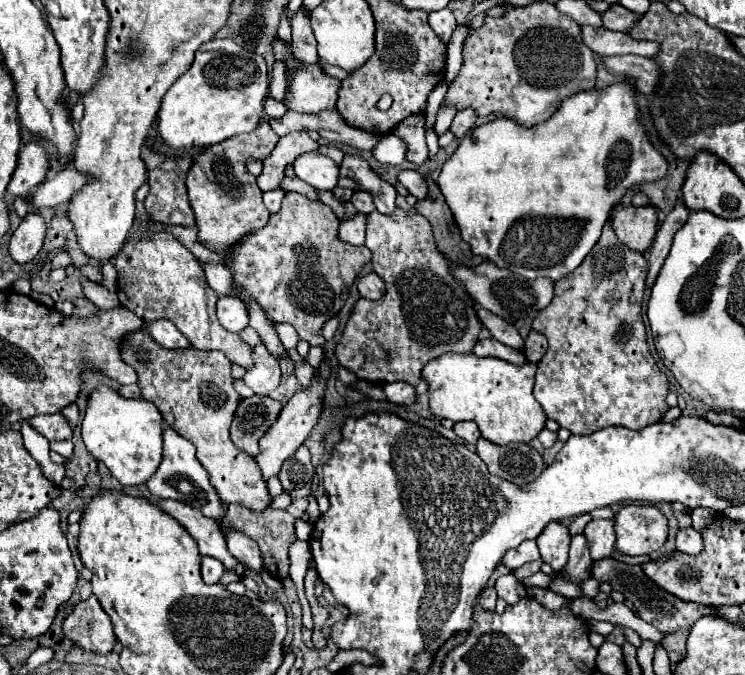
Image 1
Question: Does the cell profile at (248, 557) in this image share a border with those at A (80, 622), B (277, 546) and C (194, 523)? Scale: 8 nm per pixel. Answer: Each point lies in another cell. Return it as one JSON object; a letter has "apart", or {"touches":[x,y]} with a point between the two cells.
{"A":"apart","B":{"touches":[254,541]},"C":{"touches":[232,554]}}

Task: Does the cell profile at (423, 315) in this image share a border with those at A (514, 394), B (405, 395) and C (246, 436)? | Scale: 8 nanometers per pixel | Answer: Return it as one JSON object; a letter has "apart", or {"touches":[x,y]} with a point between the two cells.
{"A":{"touches":[434,358]},"B":{"touches":[405,382]},"C":"apart"}

